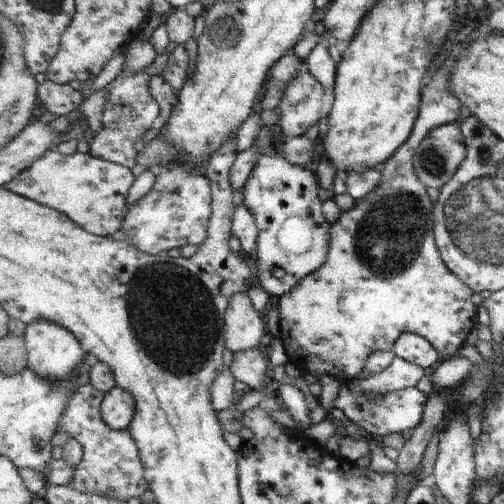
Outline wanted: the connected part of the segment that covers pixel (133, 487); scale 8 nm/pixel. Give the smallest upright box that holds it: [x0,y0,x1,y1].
[59,384,150,502]

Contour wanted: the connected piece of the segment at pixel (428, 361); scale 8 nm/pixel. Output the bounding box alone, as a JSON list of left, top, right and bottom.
[393,333,442,370]

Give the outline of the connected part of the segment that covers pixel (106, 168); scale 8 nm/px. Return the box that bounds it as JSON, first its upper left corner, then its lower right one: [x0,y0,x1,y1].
[5,150,136,236]

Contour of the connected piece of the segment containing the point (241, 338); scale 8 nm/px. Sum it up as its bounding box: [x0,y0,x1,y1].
[226,292,269,354]

